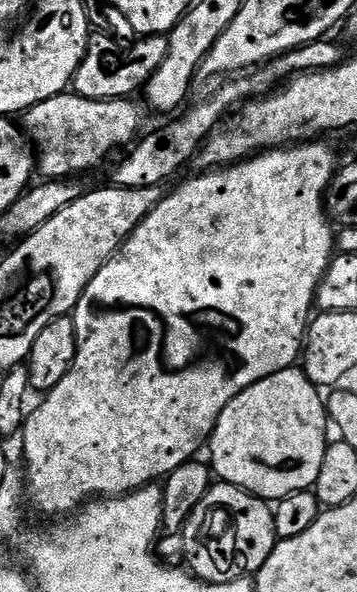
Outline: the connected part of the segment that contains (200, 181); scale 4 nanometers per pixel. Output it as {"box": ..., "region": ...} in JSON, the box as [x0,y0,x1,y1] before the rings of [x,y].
{"box":[22,140,338,516],"region":[[[305,140],[299,144],[293,144],[283,148],[269,148],[251,158],[245,158],[242,162],[233,162],[231,166],[221,166],[207,172],[197,173],[197,178],[186,179],[177,190],[172,190],[169,194],[167,191],[167,193],[161,197],[160,203],[134,228],[132,234],[126,239],[123,246],[116,251],[115,256],[98,272],[98,276],[94,276],[94,280],[90,280],[90,284],[82,292],[76,309],[73,310],[70,315],[72,323],[74,324],[74,332],[76,333],[74,364],[70,364],[70,372],[66,372],[66,376],[62,376],[62,380],[58,380],[58,384],[53,390],[47,391],[47,393],[43,395],[44,403],[42,403],[33,414],[31,411],[31,413],[25,417],[22,427],[22,439],[24,438],[24,466],[22,465],[22,470],[26,475],[26,498],[30,503],[31,509],[33,506],[40,514],[64,514],[60,516],[68,516],[79,510],[80,507],[89,500],[95,498],[119,498],[125,494],[133,494],[135,490],[140,490],[144,486],[159,483],[161,480],[167,478],[170,472],[174,472],[174,468],[193,461],[193,459],[199,455],[196,453],[199,452],[200,445],[202,445],[203,442],[205,445],[205,443],[211,439],[212,430],[218,424],[218,416],[222,416],[226,404],[230,400],[234,400],[234,396],[238,396],[246,388],[250,388],[250,384],[258,384],[258,380],[266,380],[266,376],[274,376],[274,372],[293,369],[293,367],[301,361],[304,339],[308,332],[310,315],[313,313],[314,303],[316,301],[316,289],[334,257],[334,226],[328,217],[326,195],[329,186],[332,184],[332,179],[336,177],[337,173],[338,165],[336,166],[336,154],[324,143],[324,140]]]}

